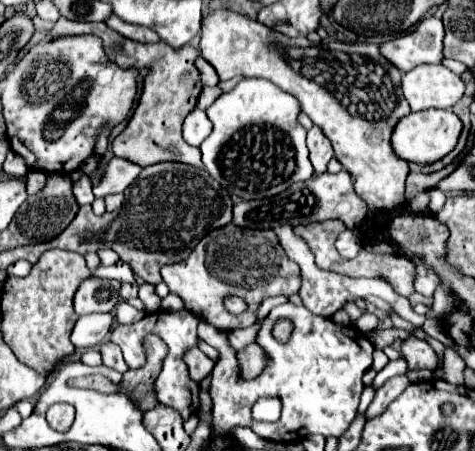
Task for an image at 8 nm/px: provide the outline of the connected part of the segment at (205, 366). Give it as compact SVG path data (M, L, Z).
M190 349L183 356L183 359L188 367L192 381L196 381L196 383L200 383L204 377L208 377L208 373L214 367L214 361L208 359L200 349Z

